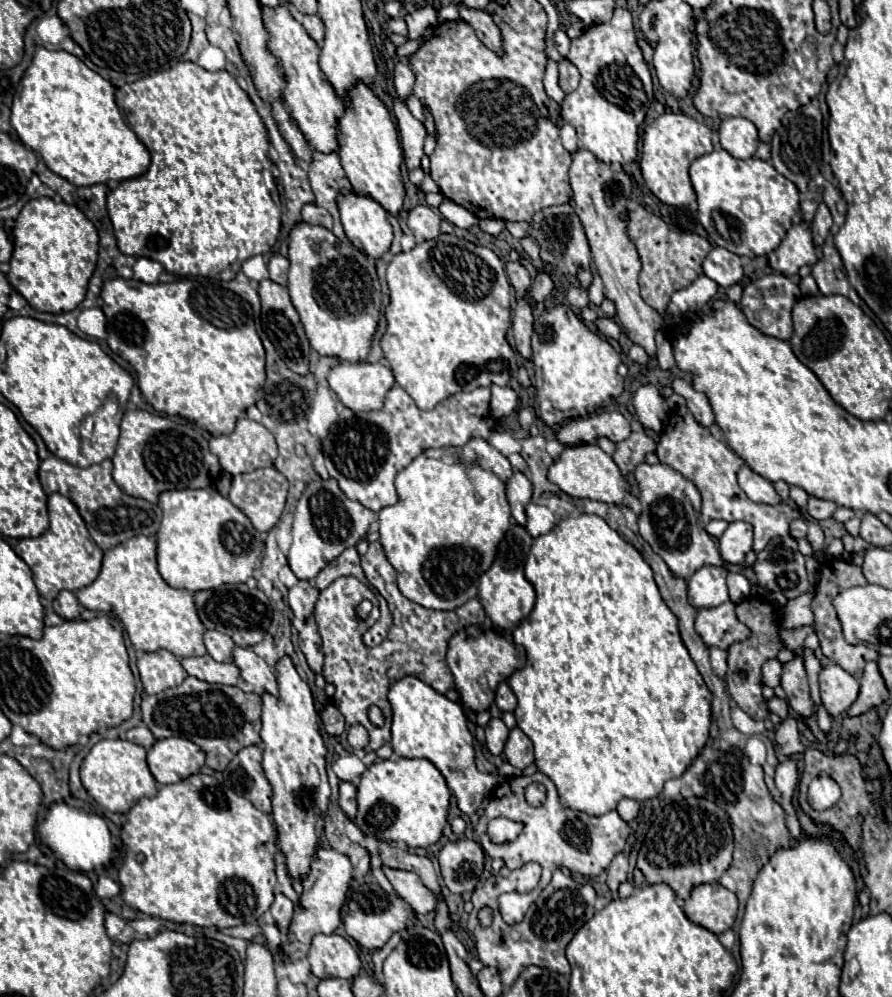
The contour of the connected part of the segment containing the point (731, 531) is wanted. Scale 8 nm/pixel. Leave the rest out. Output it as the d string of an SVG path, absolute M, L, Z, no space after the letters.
M744 521L730 523L724 535L718 539L718 551L722 561L740 563L744 555L752 549L752 527Z

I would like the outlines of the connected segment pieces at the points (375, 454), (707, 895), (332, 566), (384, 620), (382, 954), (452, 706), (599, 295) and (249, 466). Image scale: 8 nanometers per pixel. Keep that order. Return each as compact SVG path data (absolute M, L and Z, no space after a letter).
M394 385L386 393L380 411L352 411L344 407L322 443L322 453L328 473L338 481L346 497L360 501L372 511L380 511L382 507L398 503L394 487L396 473L422 451L432 447L460 447L474 437L488 441L494 427L496 421L490 415L490 389L486 387L470 393L456 393L440 401L432 411L422 411L404 389Z
M706 883L692 889L682 909L692 923L720 935L734 925L738 899L720 883Z
M354 547L346 549L344 553L340 553L340 557L336 557L334 561L330 561L314 579L314 587L318 591L326 589L332 581L336 581L338 577L344 577L344 575L352 575L356 579L360 579L362 583L368 583L362 569L360 569L360 555Z
M378 597L378 603L380 603L380 619L362 635L362 641L366 647L380 645L380 641L384 641L384 637L388 635L388 629L392 625L392 615L388 613L388 605L384 605L382 597Z
M402 932L395 933L381 949L378 949L373 953L372 962L374 964L374 968L372 977L375 981L381 981L383 962L386 957L388 957L388 955L396 948L398 943L402 941L402 935Z
M404 677L390 687L388 701L392 705L392 739L390 745L400 757L424 757L436 765L446 779L448 789L456 797L456 805L464 815L474 815L482 801L496 789L504 777L480 773L474 765L474 739L468 731L464 711L458 703L446 699L418 677Z
M594 275L594 281L592 281L592 287L588 289L588 297L590 297L590 303L592 305L596 305L596 307L600 307L602 305L602 301L604 301L604 285L602 285L602 281L600 281L600 277L598 275Z
M240 417L230 435L212 437L210 451L220 459L222 469L230 475L270 467L278 457L274 435L248 417Z

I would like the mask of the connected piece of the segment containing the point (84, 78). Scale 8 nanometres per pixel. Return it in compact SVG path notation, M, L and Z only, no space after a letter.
M36 47L30 67L20 79L14 101L10 123L18 133L20 141L36 151L48 169L56 175L68 179L74 185L94 185L106 181L124 181L138 177L150 165L150 153L140 143L136 133L124 123L118 105L114 101L114 87L110 81L100 77L96 71L88 69L78 57L68 51L48 51L44 47Z

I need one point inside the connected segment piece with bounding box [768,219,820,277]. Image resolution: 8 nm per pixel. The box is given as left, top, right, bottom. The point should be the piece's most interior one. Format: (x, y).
(797, 249)

